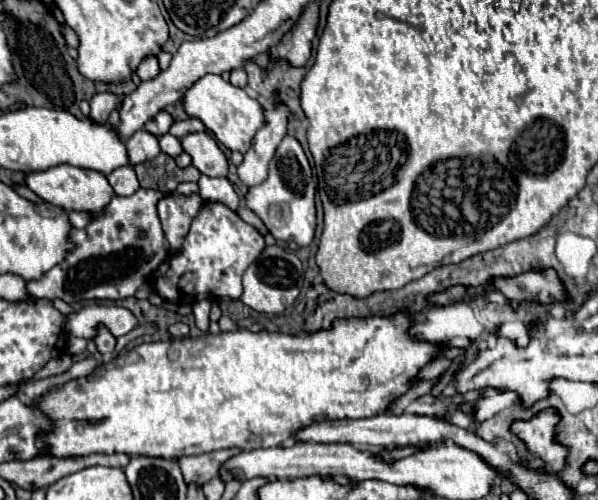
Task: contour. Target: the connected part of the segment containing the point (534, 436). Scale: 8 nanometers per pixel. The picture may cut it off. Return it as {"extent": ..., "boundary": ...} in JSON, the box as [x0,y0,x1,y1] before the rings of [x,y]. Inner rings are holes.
{"extent":[511,409,567,471],"boundary":[[[547,409],[529,421],[515,421],[511,425],[511,431],[525,441],[529,451],[547,461],[551,471],[561,471],[565,467],[567,455],[567,449],[563,445],[553,443],[553,427],[557,421],[557,413],[553,409]]]}

